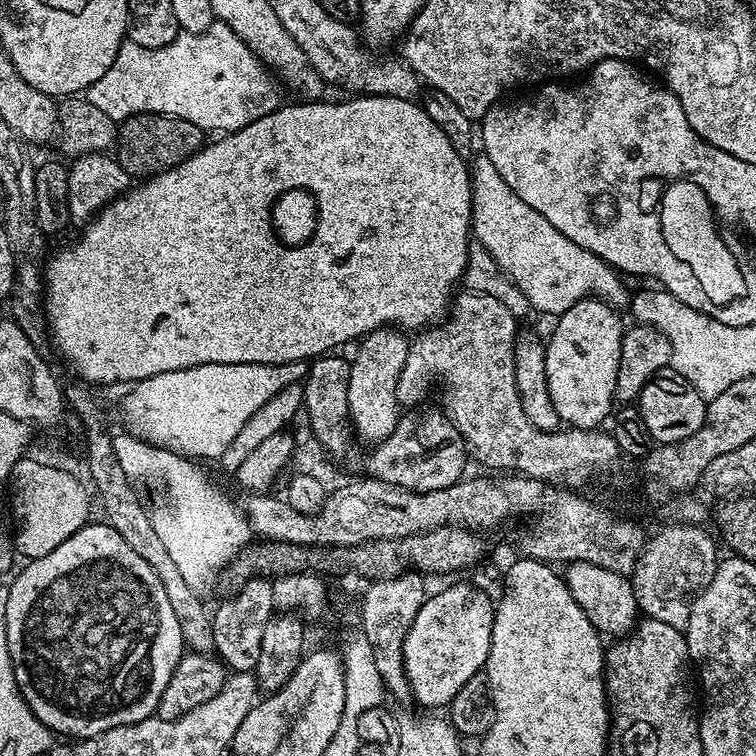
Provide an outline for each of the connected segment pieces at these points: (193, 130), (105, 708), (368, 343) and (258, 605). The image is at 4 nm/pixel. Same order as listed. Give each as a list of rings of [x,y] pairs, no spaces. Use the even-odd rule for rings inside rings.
[[[144,112],[119,121],[116,136],[115,159],[120,161],[129,178],[157,176],[181,164],[187,156],[199,152],[206,143],[206,133],[186,118],[174,118],[161,112]]]
[[[105,522],[92,523],[85,523],[84,527],[79,528],[73,536],[66,538],[62,546],[50,550],[50,554],[37,560],[27,561],[23,565],[25,568],[11,577],[13,578],[12,584],[7,585],[6,638],[20,696],[28,703],[33,714],[53,734],[60,735],[61,732],[64,735],[61,737],[64,738],[97,736],[106,730],[114,730],[114,726],[126,726],[149,719],[155,713],[158,702],[162,698],[162,690],[166,690],[170,682],[170,674],[174,674],[174,666],[178,666],[178,662],[184,657],[186,651],[177,615],[174,614],[173,607],[166,598],[165,587],[158,580],[158,575],[146,564],[145,559],[122,538],[122,535],[118,534],[117,530],[112,529]]]
[[[385,326],[361,339],[356,359],[349,363],[347,382],[347,404],[351,425],[360,439],[377,444],[392,434],[400,417],[400,407],[397,402],[398,378],[401,377],[402,367],[405,366],[408,353],[409,339],[404,338],[399,329]]]
[[[253,578],[243,581],[239,585],[240,588],[233,594],[229,600],[224,600],[211,613],[211,620],[214,632],[215,655],[232,672],[252,672],[258,662],[258,654],[262,654],[262,630],[266,630],[269,620],[274,615],[272,609],[272,584],[273,581],[268,578]]]

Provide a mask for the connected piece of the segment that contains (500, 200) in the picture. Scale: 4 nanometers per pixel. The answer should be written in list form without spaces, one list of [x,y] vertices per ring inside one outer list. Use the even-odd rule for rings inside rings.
[[[486,158],[470,168],[472,178],[472,231],[475,243],[482,245],[498,267],[526,294],[529,305],[551,318],[560,317],[574,302],[595,298],[619,305],[624,296],[621,273],[605,260],[582,250],[566,234],[558,234],[534,206],[526,206],[494,170],[494,162]]]

